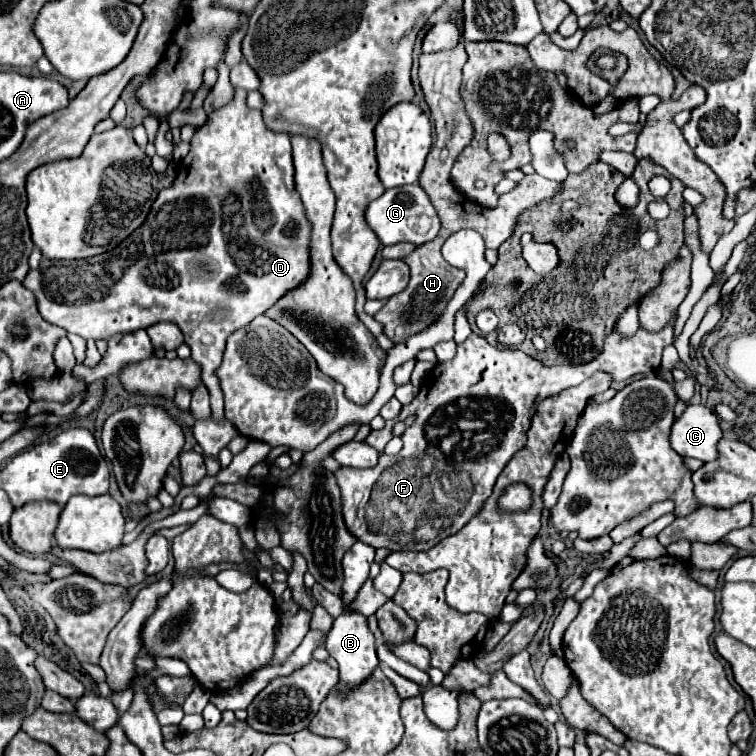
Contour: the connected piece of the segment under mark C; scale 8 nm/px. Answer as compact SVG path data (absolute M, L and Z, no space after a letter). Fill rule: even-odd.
M687 405L681 417L677 417L671 425L669 441L671 447L681 455L681 457L695 457L701 461L711 461L717 457L717 441L723 437L721 427L719 427L719 417L715 411L707 409L705 405Z

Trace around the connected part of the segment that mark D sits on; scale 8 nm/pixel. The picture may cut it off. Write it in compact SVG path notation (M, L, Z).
M235 89L233 101L227 103L223 109L209 115L207 123L193 135L191 151L179 163L177 177L175 177L173 185L159 191L159 197L155 199L155 205L151 205L151 213L147 215L147 221L143 221L143 225L139 229L135 229L135 233L131 233L131 237L121 241L113 251L103 253L103 255L95 255L95 257L89 257L89 259L77 259L77 261L43 259L41 265L37 269L29 269L27 277L23 279L23 285L27 285L27 289L31 289L35 293L41 317L45 321L49 321L51 325L57 325L57 327L61 327L69 333L75 333L83 339L109 339L115 333L131 333L131 331L137 331L137 329L147 329L147 327L161 323L161 321L177 323L183 337L185 337L185 343L191 349L191 357L203 367L203 373L209 375L209 383L205 387L211 393L212 416L218 421L224 419L224 401L221 389L219 389L219 381L215 377L215 369L221 365L221 357L223 357L227 337L233 331L241 329L243 325L251 323L265 309L275 305L275 301L279 297L283 297L289 289L295 289L299 283L303 283L303 279L309 273L309 233L311 233L311 225L305 219L305 211L303 211L299 193L295 191L295 183L293 183L293 161L291 161L289 135L269 131L265 127L263 119L261 119L261 111L249 109L245 105L245 95L247 95L247 91Z

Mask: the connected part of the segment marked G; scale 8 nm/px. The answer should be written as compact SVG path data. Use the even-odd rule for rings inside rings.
M413 183L413 185L403 185L395 189L387 189L379 199L371 201L367 211L365 211L365 221L367 225L375 231L379 241L383 245L395 245L399 241L409 241L413 245L423 245L427 241L433 241L441 223L439 217L425 195L425 191Z

